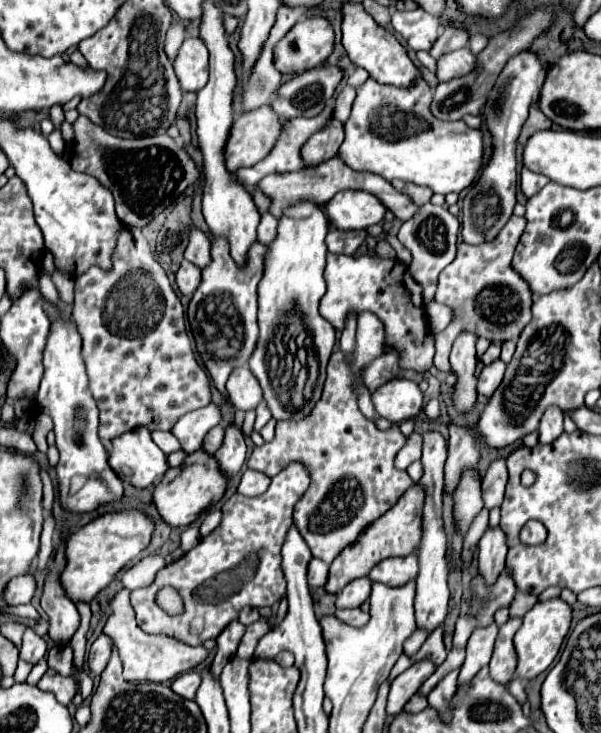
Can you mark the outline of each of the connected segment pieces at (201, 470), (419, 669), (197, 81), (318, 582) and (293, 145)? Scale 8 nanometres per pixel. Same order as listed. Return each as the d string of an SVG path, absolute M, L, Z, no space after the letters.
M204 450L188 454L186 462L180 468L170 468L162 482L154 488L152 502L162 516L162 520L172 528L190 526L202 512L206 512L212 504L216 504L226 492L226 478L222 476L218 462L208 456Z
M414 662L406 672L402 672L398 678L394 678L390 684L390 692L388 692L386 714L388 716L398 714L404 708L404 704L410 700L410 696L418 692L422 682L430 674L434 674L432 662Z
M186 38L174 60L184 92L198 92L208 82L208 48L200 38Z
M312 558L308 562L308 584L310 586L324 586L326 578L328 578L328 564L318 558Z
M326 106L326 110L314 118L292 118L292 120L286 120L282 124L282 132L280 132L280 142L278 146L272 148L272 152L258 164L250 166L250 168L242 168L236 172L236 178L244 184L244 188L248 188L252 194L254 194L254 200L258 202L258 208L264 212L268 212L268 206L270 206L270 200L260 192L260 190L254 190L254 182L258 182L260 178L264 178L266 174L272 174L272 172L292 172L292 170L300 170L302 168L302 158L300 158L300 148L302 148L302 142L306 142L306 138L310 138L310 134L314 134L314 130L320 130L326 120L332 116L332 106Z

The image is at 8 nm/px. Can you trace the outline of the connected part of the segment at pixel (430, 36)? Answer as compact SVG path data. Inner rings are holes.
M422 8L392 12L392 28L408 42L412 50L430 50L438 38L438 26L440 22Z

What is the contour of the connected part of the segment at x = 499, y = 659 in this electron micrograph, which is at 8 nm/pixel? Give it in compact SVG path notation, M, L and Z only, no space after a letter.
M510 618L500 628L498 638L496 638L494 656L492 656L492 662L490 662L490 676L492 676L494 682L498 682L502 686L508 686L510 680L514 678L514 670L516 670L518 658L516 658L516 650L514 650L512 638L514 638L516 630L520 628L520 624L522 624L520 618Z

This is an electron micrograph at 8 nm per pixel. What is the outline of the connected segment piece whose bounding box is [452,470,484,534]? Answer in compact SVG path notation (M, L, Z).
M466 470L466 474L462 476L452 498L456 502L456 506L454 506L456 518L462 518L462 534L466 534L474 516L484 508L482 494L480 494L480 480L478 480L476 470Z

